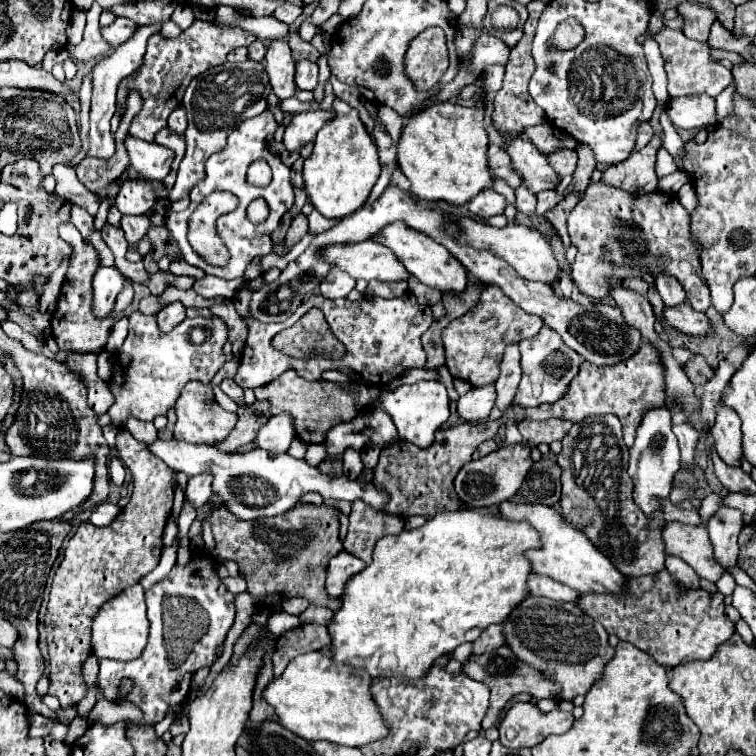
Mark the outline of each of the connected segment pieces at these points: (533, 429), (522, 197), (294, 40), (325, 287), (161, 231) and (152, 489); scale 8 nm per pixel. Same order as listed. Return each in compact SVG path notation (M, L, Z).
M523 420L519 424L519 432L523 436L523 442L529 442L531 446L537 446L541 442L551 444L555 440L563 440L563 436L571 430L573 423L567 420L543 420L543 422L531 422L531 420Z
M521 186L521 188L515 190L515 196L517 196L517 210L519 212L523 212L523 214L535 212L535 202L537 202L535 194L531 194L525 186Z
M291 32L291 34L289 34L289 46L291 46L291 50L293 50L293 58L295 58L295 60L307 58L307 60L317 62L317 58L319 58L317 48L315 48L311 42L303 40L303 38L299 36L299 32Z
M333 268L319 284L319 292L325 296L325 298L345 298L355 286L355 280L345 274L345 272L339 272L337 268Z
M165 224L151 226L145 236L151 242L149 256L151 256L153 262L159 262L163 256L169 256L171 260L181 260L183 258L179 244L173 240L173 236L171 236L171 232L169 232L169 228Z
M129 430L117 432L117 452L133 476L133 494L129 504L109 526L93 526L81 522L75 536L65 548L65 558L59 564L45 616L47 646L49 646L49 694L57 696L61 708L75 706L85 694L83 662L93 654L91 624L99 608L121 594L125 588L137 584L149 574L161 558L163 528L173 506L173 470L165 466L149 448L135 440Z

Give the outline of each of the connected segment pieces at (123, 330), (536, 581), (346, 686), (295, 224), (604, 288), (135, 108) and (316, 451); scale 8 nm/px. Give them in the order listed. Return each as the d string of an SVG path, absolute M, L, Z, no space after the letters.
M123 316L123 318L117 320L117 324L115 324L115 328L113 328L113 332L111 332L111 336L109 336L105 348L107 348L109 352L113 352L113 354L119 352L123 340L125 340L125 336L127 336L127 330L129 330L129 318Z
M529 572L529 578L527 578L527 588L533 596L547 596L547 598L553 598L553 600L565 600L565 602L575 602L579 592L577 590L571 590L567 588L565 584L561 582L555 582L551 580L549 576L541 576L537 572Z
M317 650L317 652L295 656L287 664L283 674L275 676L269 682L269 686L263 692L263 698L275 710L279 722L305 740L329 740L343 746L361 746L367 744L369 740L377 740L385 736L387 732L379 708L371 698L369 686L371 686L369 676L353 676L353 672L345 672L345 668L333 668L333 664L329 664L329 654Z
M299 214L297 218L293 218L289 230L287 230L287 238L285 238L285 252L289 252L305 234L309 232L309 222L305 214Z
M597 180L589 184L585 190L583 200L573 208L567 220L569 236L573 246L577 246L577 258L571 266L575 288L581 294L587 294L593 300L605 300L611 290L613 280L625 280L625 278L643 278L643 276L659 276L661 272L671 274L677 278L677 282L685 288L687 300L691 306L699 312L705 312L711 306L711 294L705 278L701 276L701 244L697 244L689 232L691 228L691 216L689 212L679 204L677 196L667 194L663 190L655 192L627 192L621 188L615 188L611 184L605 184L603 180Z
M131 90L131 94L127 96L127 112L125 112L125 116L121 118L121 124L119 124L119 126L129 128L131 120L133 120L133 118L139 114L139 110L143 108L143 102L141 102L141 100L143 100L141 94L135 92L135 90Z
M324 443L322 444L309 444L305 460L311 466L318 466L326 457L326 448Z

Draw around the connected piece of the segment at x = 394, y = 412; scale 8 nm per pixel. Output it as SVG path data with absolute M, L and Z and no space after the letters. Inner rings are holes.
M421 380L417 384L403 384L395 390L381 390L379 396L373 400L375 404L381 404L381 408L393 418L393 424L399 430L399 438L413 442L421 448L429 446L433 442L433 434L437 428L441 428L449 418L449 396L445 386L439 380Z

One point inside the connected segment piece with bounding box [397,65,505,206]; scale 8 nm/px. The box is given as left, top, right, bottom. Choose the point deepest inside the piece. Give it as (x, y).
(443, 149)

